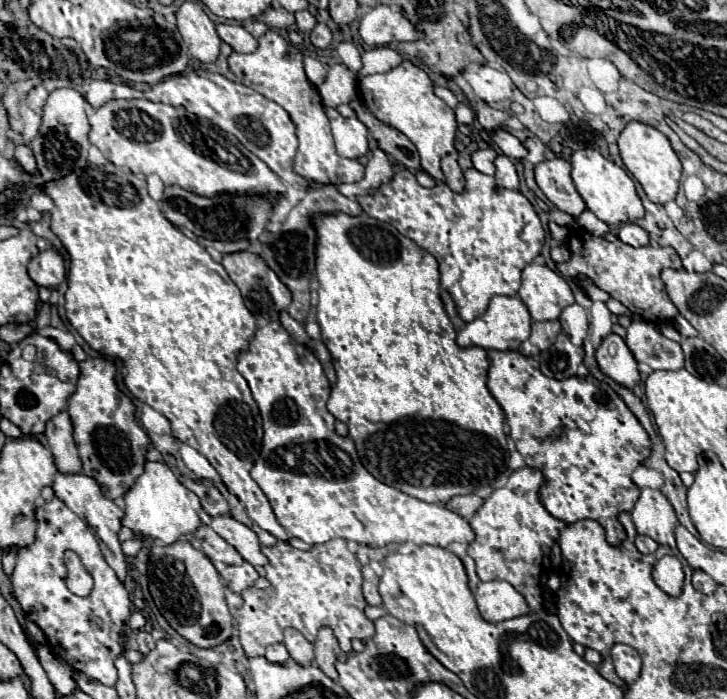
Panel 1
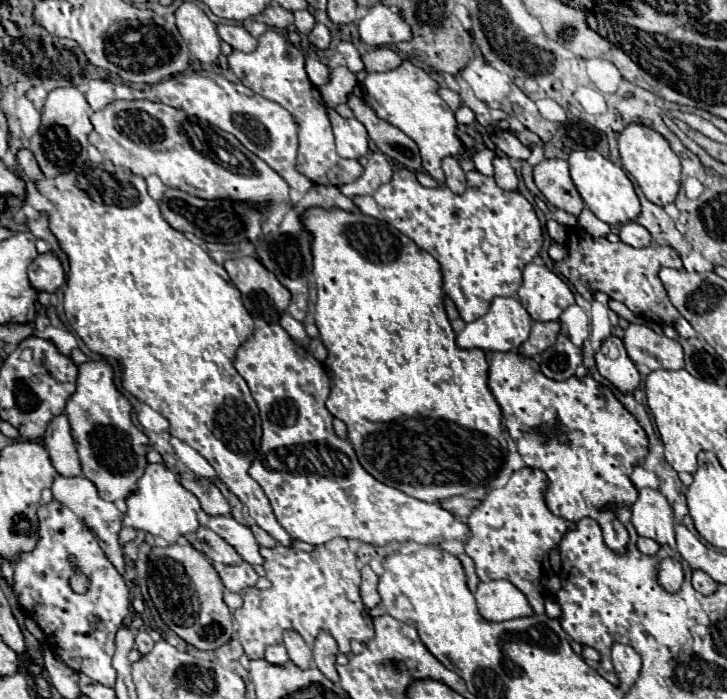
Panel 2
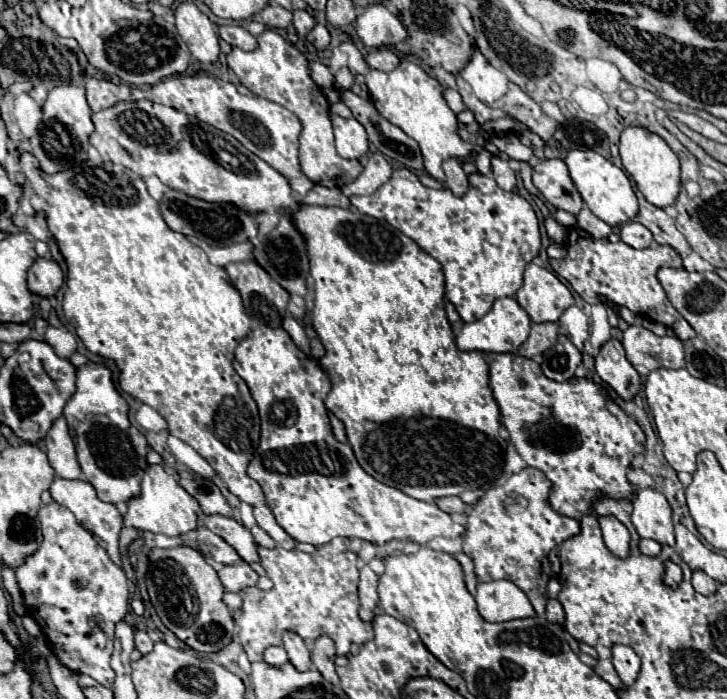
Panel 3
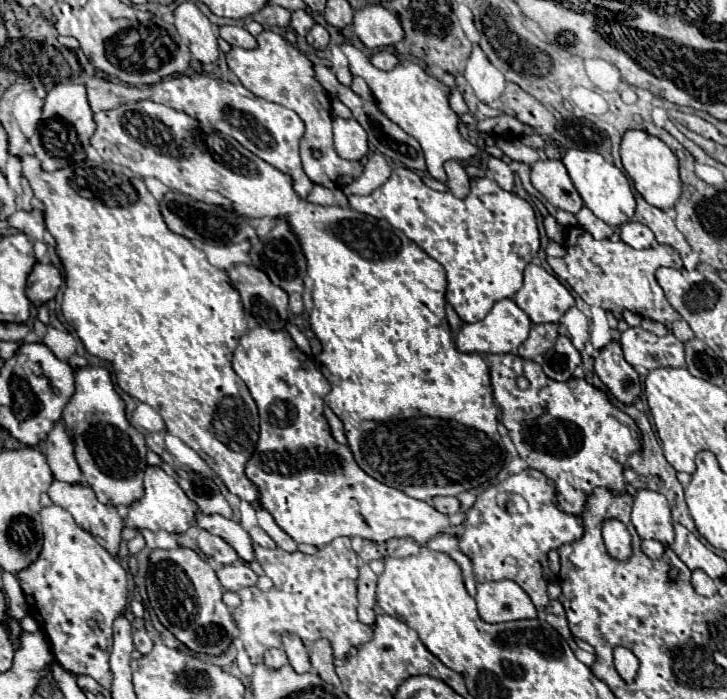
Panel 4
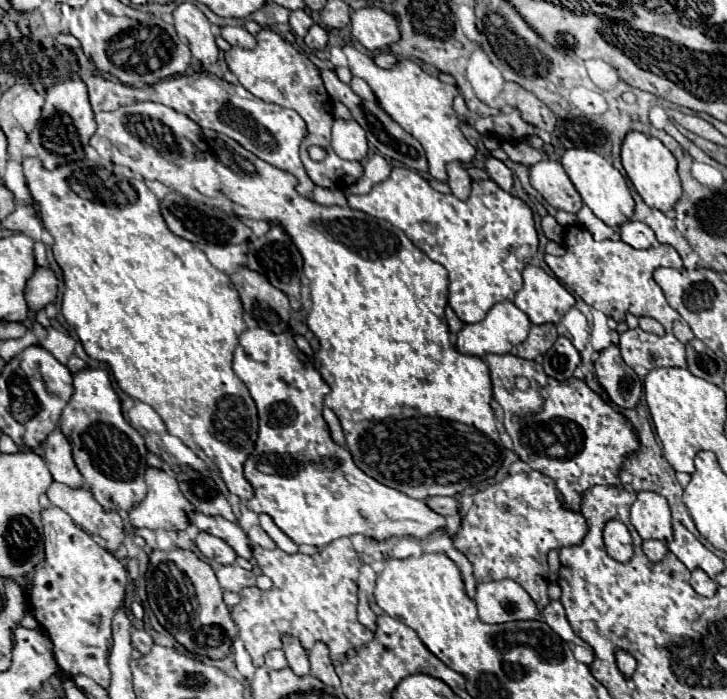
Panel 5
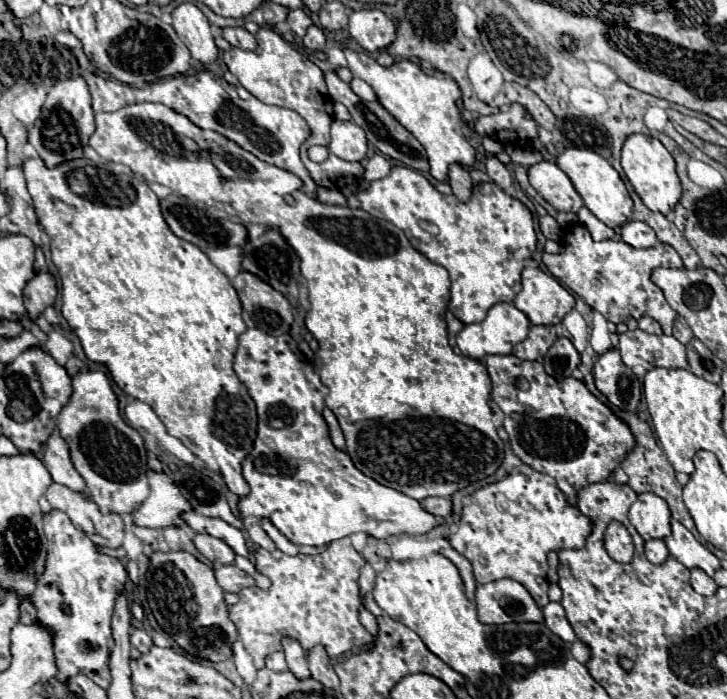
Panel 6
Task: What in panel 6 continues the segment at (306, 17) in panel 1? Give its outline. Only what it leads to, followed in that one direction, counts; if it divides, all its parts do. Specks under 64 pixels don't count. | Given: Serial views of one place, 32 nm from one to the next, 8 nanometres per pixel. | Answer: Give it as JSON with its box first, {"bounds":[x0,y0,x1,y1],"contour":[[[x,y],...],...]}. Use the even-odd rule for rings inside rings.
{"bounds":[286,8,312,38],"contour":[[[302,8],[288,10],[288,18],[286,18],[286,22],[288,22],[290,30],[292,30],[296,36],[300,36],[300,38],[302,38],[302,36],[306,34],[306,30],[312,26],[312,20],[310,20],[310,16],[306,16]]]}

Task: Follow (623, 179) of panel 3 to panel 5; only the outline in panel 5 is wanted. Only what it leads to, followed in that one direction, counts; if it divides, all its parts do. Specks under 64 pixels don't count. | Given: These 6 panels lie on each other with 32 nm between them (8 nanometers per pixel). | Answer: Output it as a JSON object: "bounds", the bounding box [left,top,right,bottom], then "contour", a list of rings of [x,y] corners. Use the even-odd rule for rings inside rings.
{"bounds":[558,150,634,228],"contour":[[[566,150],[564,156],[558,160],[560,166],[566,170],[568,178],[572,180],[572,184],[576,186],[578,194],[582,196],[584,204],[610,228],[616,228],[624,222],[628,222],[634,214],[634,200],[632,194],[628,190],[628,184],[624,180],[624,176],[608,162],[604,160],[600,154],[592,152],[592,150]]]}

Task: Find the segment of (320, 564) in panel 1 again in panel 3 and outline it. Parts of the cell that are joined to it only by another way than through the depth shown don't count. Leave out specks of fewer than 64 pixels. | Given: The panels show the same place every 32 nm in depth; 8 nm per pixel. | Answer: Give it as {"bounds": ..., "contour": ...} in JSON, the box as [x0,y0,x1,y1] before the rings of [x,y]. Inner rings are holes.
{"bounds":[234,538,372,662],"contour":[[[334,538],[314,554],[258,546],[258,556],[274,586],[266,592],[244,588],[240,592],[242,606],[234,610],[234,622],[240,628],[238,638],[250,662],[260,662],[268,646],[282,646],[282,632],[286,630],[296,632],[308,648],[314,646],[320,634],[326,634],[334,640],[338,656],[346,656],[352,644],[372,640],[372,624],[358,618],[358,556],[350,550],[348,538]]]}

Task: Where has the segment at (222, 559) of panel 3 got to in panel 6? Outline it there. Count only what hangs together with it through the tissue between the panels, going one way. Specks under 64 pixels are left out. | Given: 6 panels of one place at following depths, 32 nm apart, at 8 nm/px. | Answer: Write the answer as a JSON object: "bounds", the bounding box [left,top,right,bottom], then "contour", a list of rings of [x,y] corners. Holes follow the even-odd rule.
{"bounds":[194,534,236,564],"contour":[[[198,534],[198,536],[194,538],[194,546],[196,546],[196,550],[198,550],[202,556],[206,556],[210,562],[234,564],[234,556],[236,556],[234,550],[232,550],[226,542],[218,540],[218,538],[214,538],[214,536]]]}

